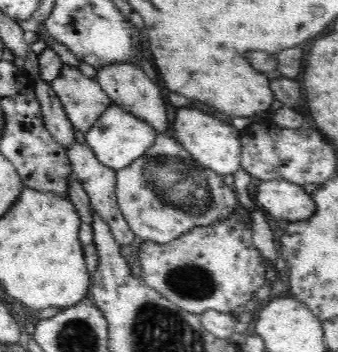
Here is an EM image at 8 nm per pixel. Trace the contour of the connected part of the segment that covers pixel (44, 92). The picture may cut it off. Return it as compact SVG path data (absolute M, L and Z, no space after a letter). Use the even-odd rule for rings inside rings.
M40 76L33 80L33 83L45 127L60 145L67 147L75 138L74 127L69 121L60 99L54 93L51 84L44 81Z

